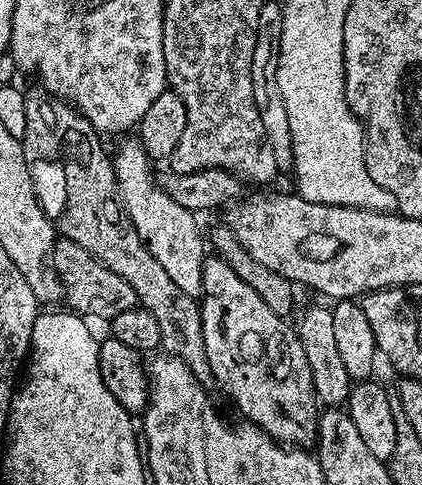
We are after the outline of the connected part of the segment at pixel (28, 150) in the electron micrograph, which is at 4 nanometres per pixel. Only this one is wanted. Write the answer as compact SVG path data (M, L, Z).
M39 88L30 91L25 117L25 134L21 141L27 159L40 160L45 156L54 158L64 166L68 199L65 200L63 214L57 219L58 233L85 248L85 252L89 252L105 268L120 274L129 288L133 288L138 305L157 316L162 349L182 360L199 382L210 383L212 377L205 356L200 303L173 284L173 276L161 268L141 236L137 236L137 228L133 228L123 210L119 184L115 180L115 164L112 155L103 151L104 139L71 103Z

